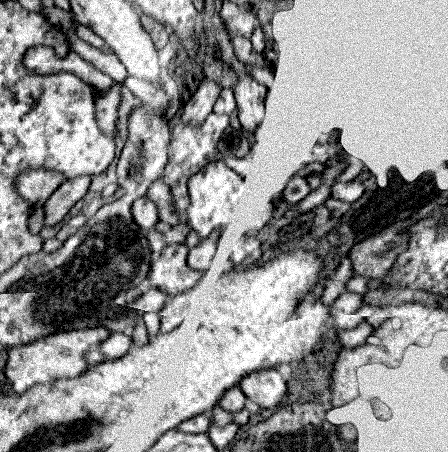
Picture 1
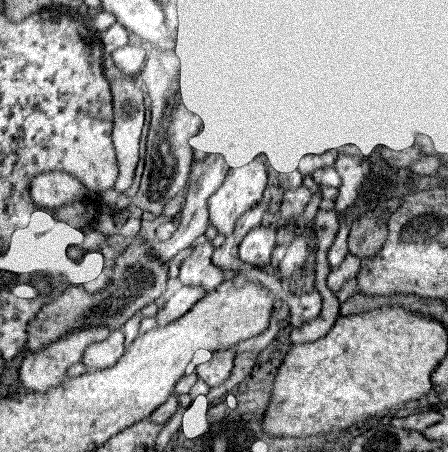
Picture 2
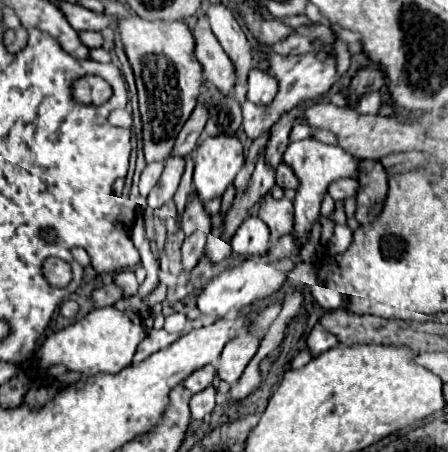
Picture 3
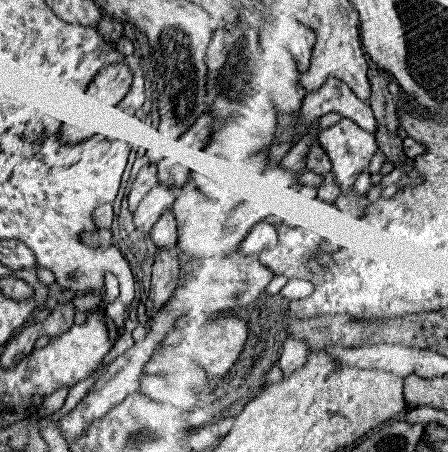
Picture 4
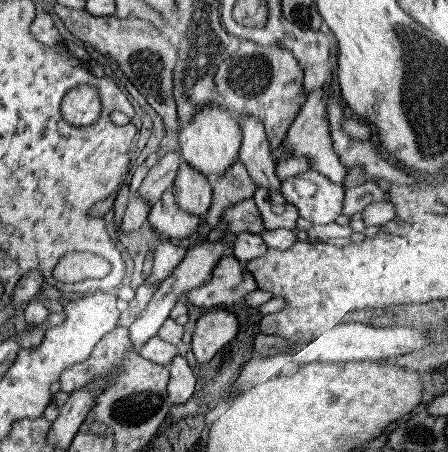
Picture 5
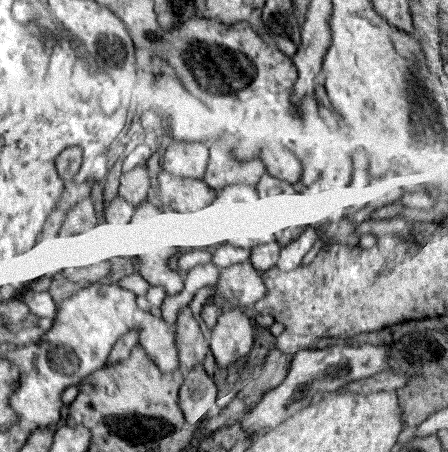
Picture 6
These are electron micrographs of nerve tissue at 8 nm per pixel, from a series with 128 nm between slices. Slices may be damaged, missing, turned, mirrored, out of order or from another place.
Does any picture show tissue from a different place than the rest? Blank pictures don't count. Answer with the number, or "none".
none

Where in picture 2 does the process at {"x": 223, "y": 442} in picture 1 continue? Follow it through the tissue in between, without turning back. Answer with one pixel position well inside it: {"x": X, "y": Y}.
{"x": 248, "y": 349}

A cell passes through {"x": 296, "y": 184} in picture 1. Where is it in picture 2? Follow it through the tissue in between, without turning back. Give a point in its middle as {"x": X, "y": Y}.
{"x": 290, "y": 178}

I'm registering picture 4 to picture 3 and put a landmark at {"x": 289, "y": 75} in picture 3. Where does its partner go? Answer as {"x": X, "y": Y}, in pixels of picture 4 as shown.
{"x": 324, "y": 46}

